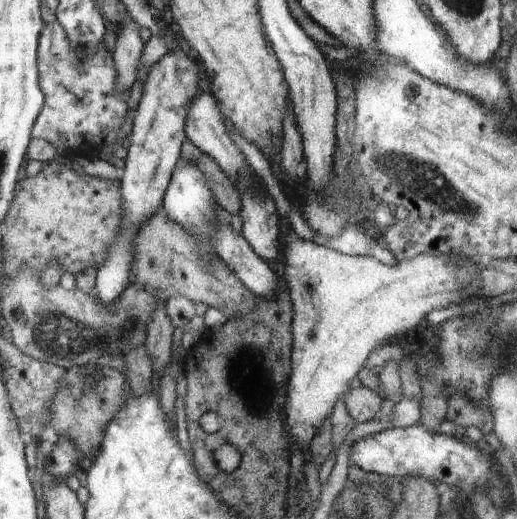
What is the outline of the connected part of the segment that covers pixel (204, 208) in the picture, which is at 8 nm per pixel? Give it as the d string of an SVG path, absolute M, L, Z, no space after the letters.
M187 160L177 162L162 199L162 207L167 218L171 218L171 222L178 224L190 235L194 234L208 239L221 261L229 266L229 269L255 297L275 296L275 292L281 286L275 272L255 253L242 234L231 228L229 216L222 207L219 208L219 202L217 202L215 194L211 192L211 186L207 186L207 178L203 176L203 170L199 166L187 162Z

